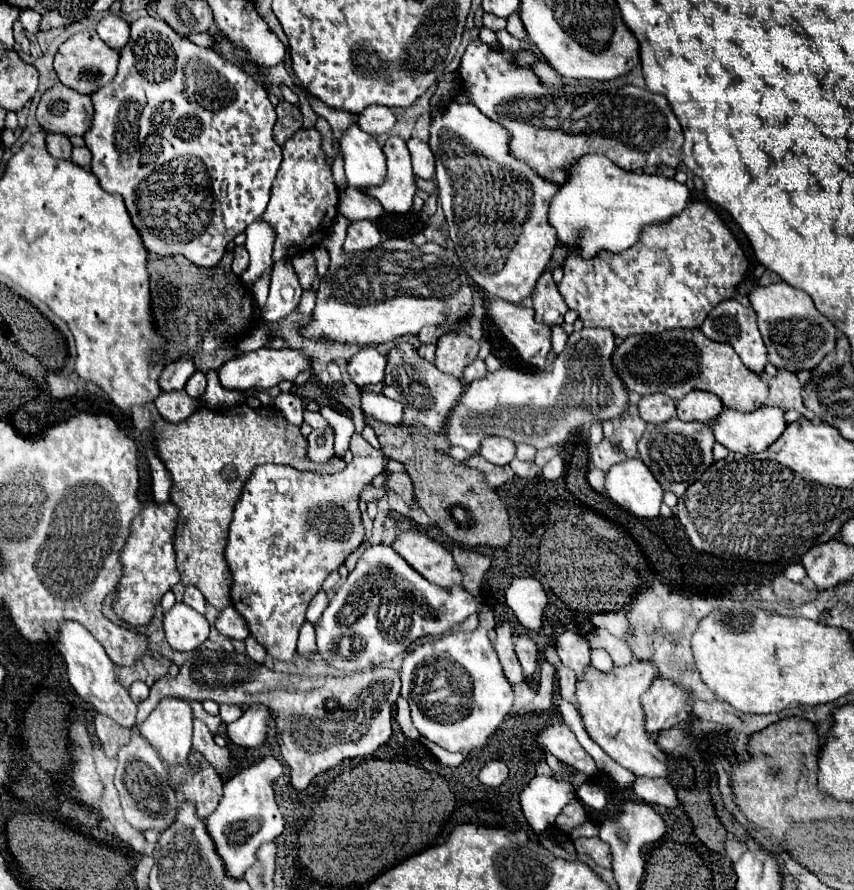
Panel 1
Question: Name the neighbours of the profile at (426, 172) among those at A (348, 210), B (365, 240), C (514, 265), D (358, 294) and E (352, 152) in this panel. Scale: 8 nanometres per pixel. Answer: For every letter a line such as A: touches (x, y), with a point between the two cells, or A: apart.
A: apart
B: apart
C: touches (433, 157)
D: apart
E: apart

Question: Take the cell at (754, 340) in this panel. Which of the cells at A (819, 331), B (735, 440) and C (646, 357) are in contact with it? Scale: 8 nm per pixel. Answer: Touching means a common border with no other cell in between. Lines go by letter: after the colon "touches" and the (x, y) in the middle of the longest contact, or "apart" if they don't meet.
A: touches (760, 332)
B: apart
C: touches (735, 352)

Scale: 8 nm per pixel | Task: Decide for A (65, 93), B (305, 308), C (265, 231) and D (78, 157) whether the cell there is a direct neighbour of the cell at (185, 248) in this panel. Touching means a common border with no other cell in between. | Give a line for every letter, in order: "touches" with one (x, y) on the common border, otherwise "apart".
A: touches (91, 115)
B: apart
C: touches (249, 224)
D: touches (91, 156)

